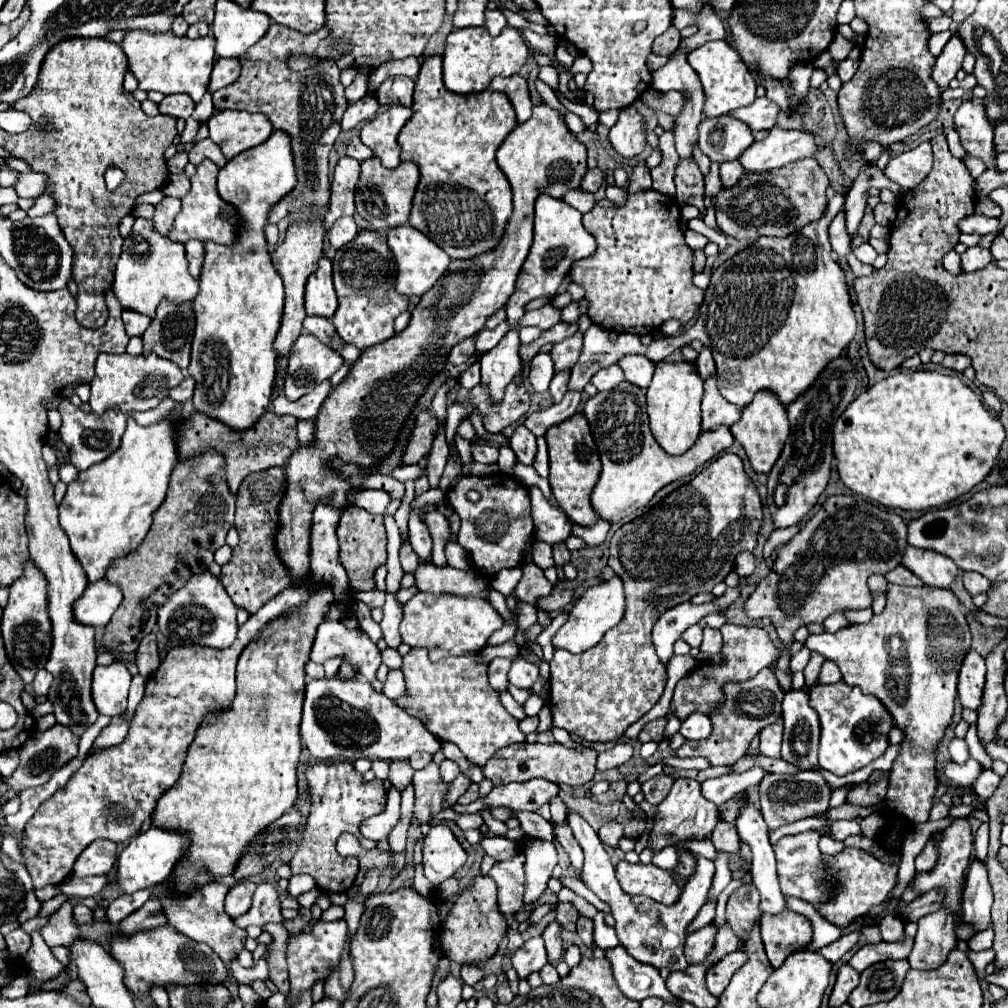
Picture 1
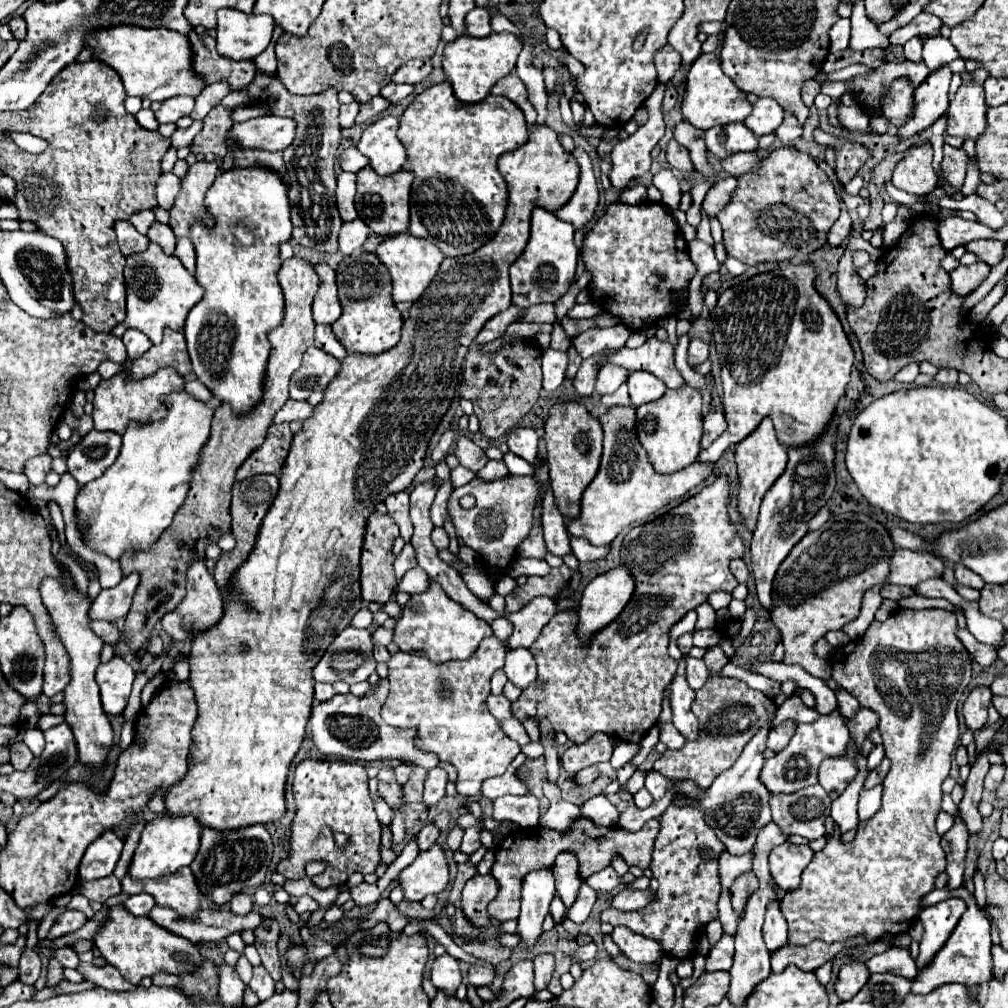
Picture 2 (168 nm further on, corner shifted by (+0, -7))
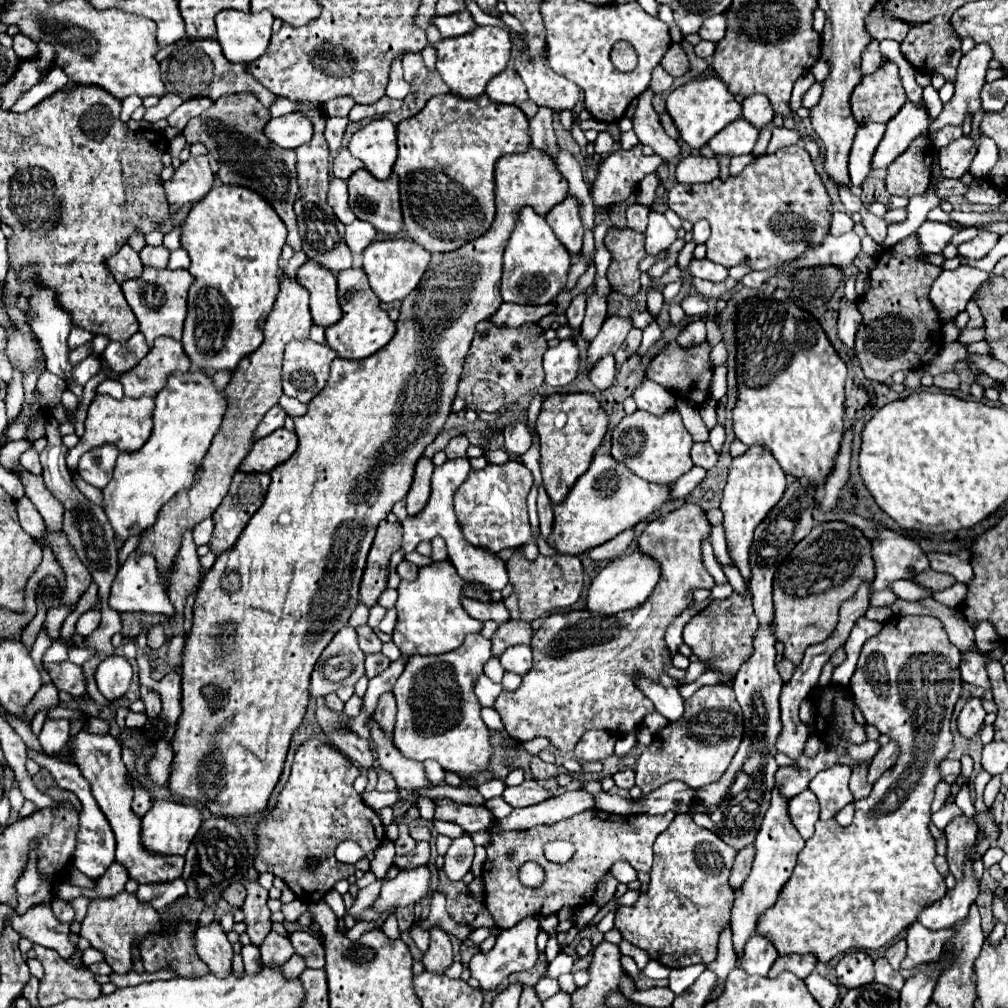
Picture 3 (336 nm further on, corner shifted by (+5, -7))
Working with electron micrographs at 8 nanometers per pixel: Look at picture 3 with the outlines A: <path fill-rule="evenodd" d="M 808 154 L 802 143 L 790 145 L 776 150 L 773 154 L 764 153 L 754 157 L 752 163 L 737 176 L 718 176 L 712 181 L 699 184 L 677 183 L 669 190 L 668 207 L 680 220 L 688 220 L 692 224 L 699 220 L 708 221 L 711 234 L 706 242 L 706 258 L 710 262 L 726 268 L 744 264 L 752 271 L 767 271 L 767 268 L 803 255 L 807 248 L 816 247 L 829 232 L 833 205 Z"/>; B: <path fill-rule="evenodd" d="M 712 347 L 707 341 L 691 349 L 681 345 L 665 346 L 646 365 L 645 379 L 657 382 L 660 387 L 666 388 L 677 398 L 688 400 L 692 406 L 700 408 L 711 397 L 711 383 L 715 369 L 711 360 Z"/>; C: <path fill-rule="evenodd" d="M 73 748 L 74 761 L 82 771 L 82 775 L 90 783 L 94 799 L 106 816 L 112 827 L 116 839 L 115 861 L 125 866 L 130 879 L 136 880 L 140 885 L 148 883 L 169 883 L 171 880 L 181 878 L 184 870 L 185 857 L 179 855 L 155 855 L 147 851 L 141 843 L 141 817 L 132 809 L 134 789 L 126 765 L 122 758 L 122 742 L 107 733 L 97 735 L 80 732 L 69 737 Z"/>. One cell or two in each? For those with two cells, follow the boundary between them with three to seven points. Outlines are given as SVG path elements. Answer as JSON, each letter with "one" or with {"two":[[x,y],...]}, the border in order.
{"A":"one","B":"one","C":"one"}

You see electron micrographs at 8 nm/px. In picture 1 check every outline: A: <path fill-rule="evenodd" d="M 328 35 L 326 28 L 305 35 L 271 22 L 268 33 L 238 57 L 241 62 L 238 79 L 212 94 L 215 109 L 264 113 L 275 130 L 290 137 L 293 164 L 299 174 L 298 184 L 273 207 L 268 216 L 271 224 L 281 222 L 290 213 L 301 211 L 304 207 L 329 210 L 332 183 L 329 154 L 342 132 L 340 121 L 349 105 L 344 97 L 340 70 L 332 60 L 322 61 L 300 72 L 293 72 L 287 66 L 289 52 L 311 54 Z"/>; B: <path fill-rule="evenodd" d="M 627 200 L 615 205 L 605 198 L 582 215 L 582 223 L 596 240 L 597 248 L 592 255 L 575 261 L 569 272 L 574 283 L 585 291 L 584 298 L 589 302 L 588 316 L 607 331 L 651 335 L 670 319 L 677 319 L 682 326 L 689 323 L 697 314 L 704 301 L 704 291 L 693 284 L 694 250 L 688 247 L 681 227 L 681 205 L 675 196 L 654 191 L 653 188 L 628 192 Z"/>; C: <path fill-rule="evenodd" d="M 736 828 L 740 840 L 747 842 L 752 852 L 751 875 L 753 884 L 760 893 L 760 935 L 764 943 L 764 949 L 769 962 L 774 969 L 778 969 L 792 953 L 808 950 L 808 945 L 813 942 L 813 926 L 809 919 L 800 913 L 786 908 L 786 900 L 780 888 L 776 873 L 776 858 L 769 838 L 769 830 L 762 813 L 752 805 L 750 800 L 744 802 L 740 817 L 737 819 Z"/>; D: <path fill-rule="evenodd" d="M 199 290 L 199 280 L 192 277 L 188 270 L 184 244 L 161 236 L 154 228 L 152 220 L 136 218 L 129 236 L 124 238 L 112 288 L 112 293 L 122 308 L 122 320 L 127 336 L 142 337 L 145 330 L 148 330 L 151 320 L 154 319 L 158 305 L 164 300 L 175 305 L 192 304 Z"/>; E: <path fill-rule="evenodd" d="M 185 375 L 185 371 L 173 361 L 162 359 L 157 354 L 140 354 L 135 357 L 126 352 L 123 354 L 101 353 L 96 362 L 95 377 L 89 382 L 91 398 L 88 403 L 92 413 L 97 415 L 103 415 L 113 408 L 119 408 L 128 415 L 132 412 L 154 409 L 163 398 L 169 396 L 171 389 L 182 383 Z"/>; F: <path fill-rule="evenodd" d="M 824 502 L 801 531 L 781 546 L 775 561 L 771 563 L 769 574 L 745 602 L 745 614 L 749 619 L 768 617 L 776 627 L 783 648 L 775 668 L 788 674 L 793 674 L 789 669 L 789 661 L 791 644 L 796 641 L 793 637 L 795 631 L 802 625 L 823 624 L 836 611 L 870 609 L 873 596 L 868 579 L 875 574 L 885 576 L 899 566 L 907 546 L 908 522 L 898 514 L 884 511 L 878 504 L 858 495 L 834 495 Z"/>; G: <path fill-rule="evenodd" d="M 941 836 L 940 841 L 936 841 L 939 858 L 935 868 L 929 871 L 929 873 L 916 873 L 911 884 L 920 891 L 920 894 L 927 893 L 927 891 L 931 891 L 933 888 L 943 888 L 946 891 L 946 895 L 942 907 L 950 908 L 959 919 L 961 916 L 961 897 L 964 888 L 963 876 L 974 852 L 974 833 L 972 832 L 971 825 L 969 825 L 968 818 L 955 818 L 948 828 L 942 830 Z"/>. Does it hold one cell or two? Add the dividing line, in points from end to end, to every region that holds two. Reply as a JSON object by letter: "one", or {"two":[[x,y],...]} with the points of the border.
{"A":"one","B":"one","C":{"two":[[785,907],[778,915],[762,914]]},"D":{"two":[[122,310],[128,309],[140,312],[151,319]]},"E":"one","F":"one","G":"one"}

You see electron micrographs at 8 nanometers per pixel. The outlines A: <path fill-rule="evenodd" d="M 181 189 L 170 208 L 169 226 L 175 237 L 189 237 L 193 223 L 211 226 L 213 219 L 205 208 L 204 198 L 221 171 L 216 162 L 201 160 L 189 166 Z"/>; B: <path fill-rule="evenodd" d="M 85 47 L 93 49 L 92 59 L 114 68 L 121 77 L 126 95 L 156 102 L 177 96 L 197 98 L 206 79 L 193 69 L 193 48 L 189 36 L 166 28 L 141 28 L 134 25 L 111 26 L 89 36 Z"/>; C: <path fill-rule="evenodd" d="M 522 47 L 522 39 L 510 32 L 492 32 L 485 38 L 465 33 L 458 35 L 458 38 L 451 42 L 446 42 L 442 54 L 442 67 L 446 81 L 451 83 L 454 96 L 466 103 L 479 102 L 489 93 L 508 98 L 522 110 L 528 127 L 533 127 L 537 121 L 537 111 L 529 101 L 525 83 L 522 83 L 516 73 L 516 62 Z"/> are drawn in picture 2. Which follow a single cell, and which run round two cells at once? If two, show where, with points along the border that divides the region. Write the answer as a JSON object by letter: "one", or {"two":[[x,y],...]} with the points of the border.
{"A":"one","B":"one","C":{"two":[[515,71],[512,71],[498,81],[490,89],[490,92]]}}

